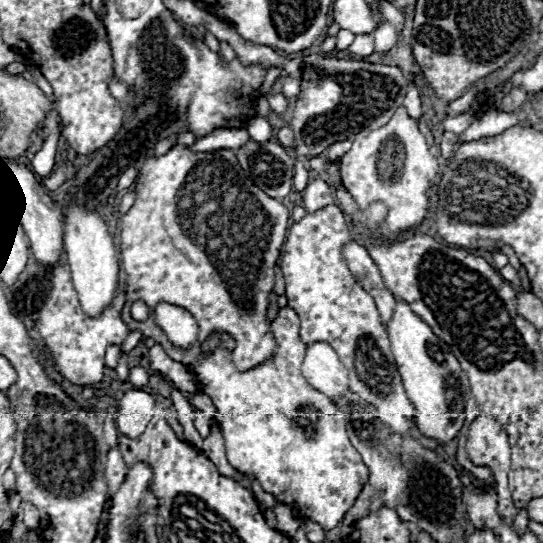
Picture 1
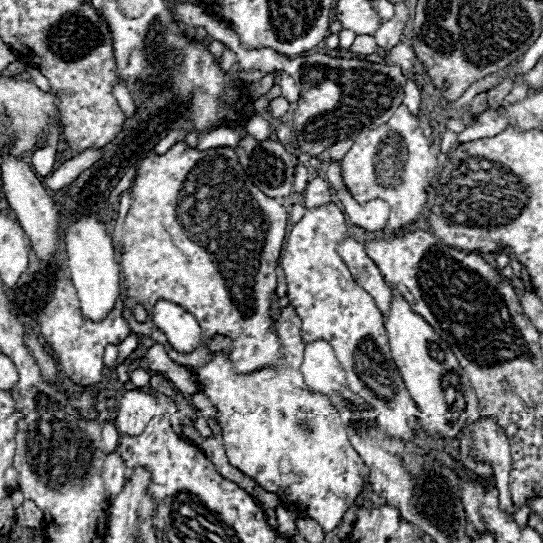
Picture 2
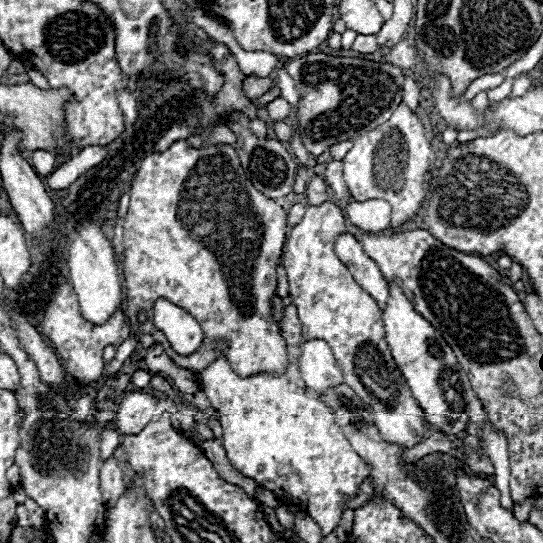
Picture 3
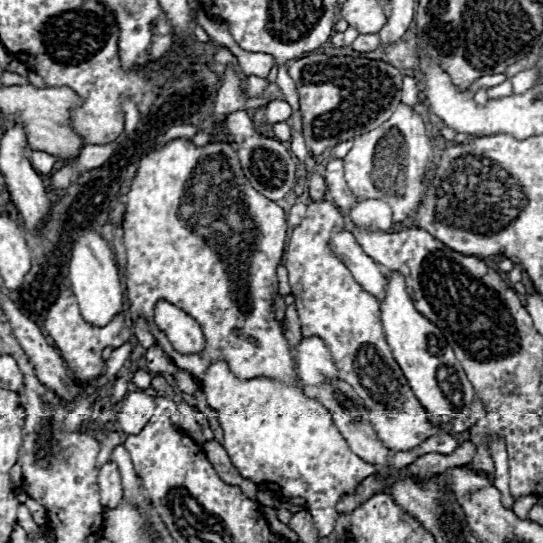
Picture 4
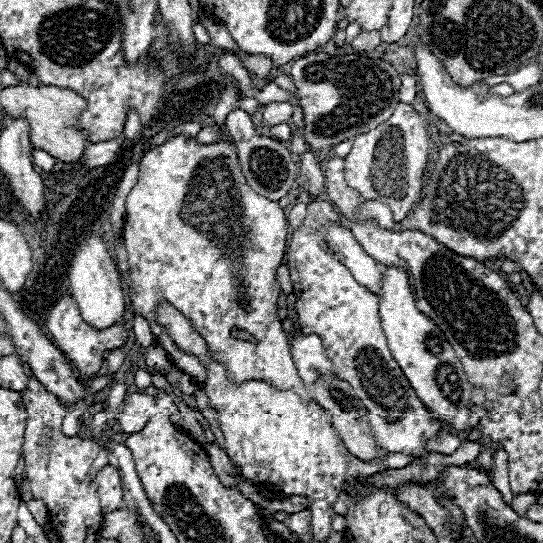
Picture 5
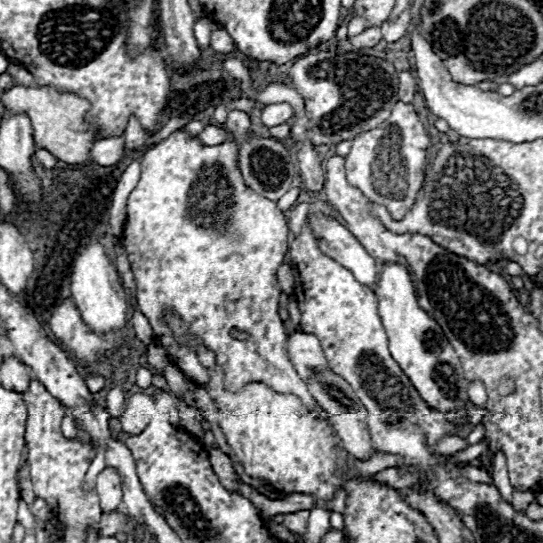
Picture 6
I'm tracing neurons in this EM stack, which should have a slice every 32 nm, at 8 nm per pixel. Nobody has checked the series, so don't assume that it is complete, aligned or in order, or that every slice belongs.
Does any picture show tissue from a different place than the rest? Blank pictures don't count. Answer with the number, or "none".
none

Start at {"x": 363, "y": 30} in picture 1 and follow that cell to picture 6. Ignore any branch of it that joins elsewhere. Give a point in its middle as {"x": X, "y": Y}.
{"x": 375, "y": 7}

